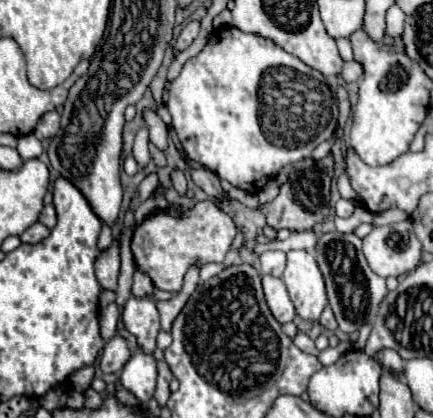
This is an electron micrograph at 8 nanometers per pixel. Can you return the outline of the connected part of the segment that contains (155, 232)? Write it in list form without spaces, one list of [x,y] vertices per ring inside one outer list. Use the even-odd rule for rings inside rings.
[[[197,202],[191,208],[169,204],[165,210],[155,210],[141,224],[135,226],[131,238],[131,252],[137,270],[147,274],[155,288],[179,292],[183,276],[191,266],[203,266],[203,262],[223,262],[229,252],[237,226],[233,218],[217,202]],[[177,208],[179,214],[173,216],[169,210]]]

